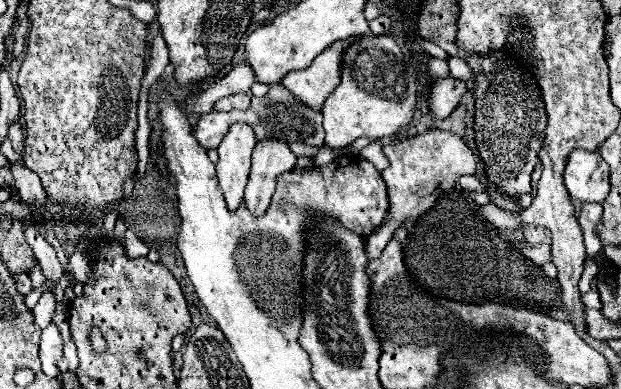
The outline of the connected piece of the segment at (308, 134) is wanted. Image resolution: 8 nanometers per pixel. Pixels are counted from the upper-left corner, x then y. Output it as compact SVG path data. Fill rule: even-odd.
M273 84L269 86L267 96L263 96L263 100L259 98L251 98L251 108L257 108L257 140L267 140L267 138L275 138L275 140L283 140L287 144L291 142L303 142L309 146L321 146L323 144L323 116L319 110L313 110L309 106L305 106L303 102L299 102L287 88L283 88L283 84Z

